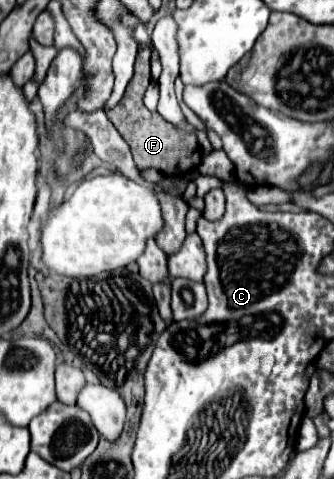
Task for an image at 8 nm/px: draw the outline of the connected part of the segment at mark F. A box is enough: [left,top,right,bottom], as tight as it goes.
[107,49,203,177]

